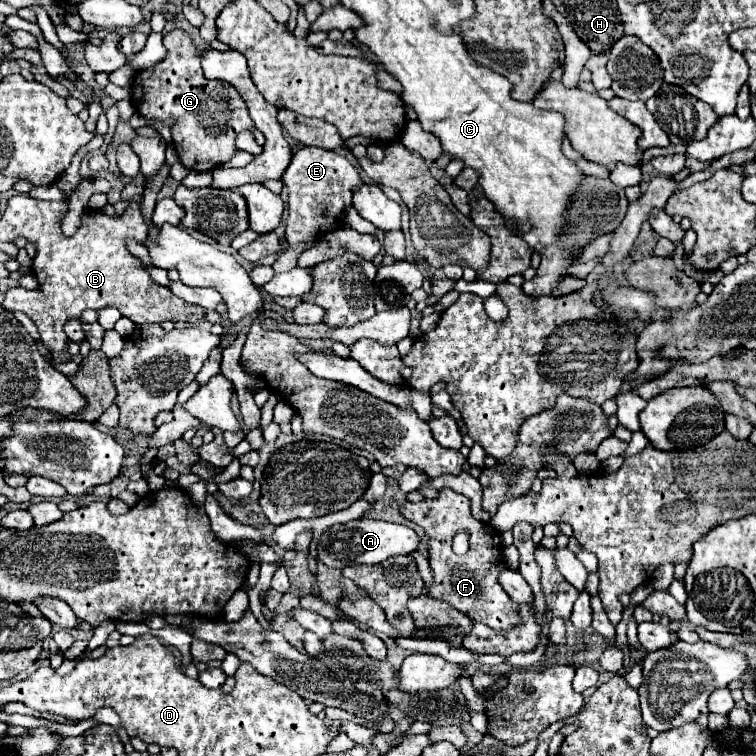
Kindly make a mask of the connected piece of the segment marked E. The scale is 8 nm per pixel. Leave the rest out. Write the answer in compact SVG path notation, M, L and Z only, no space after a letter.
M300 148L286 174L282 176L284 186L288 188L288 220L286 220L286 240L290 246L306 242L312 246L320 236L342 220L344 210L352 202L352 188L362 184L360 172L340 154L318 148Z

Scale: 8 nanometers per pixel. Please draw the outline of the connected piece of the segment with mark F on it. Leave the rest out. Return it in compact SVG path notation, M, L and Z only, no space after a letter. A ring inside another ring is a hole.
M442 488L436 498L424 498L416 504L406 502L400 508L400 514L416 526L422 526L428 534L428 558L430 570L434 574L434 582L428 588L430 598L442 600L462 614L470 616L472 620L482 622L494 630L508 630L520 624L520 606L510 600L510 596L498 582L498 574L508 568L502 552L504 546L500 532L472 516L470 500L466 496L456 494L450 488ZM460 530L468 532L470 542L470 548L464 556L456 556L452 552L452 538Z

